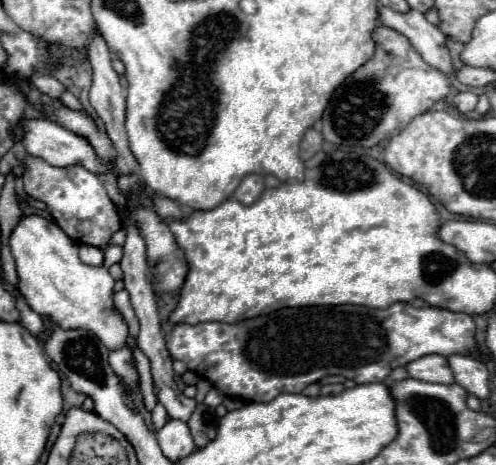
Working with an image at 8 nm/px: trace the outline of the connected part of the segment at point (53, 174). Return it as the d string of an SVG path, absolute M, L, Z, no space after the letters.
M27 157L25 165L27 165L27 171L23 173L25 189L33 193L33 199L43 201L47 205L47 211L53 215L55 223L73 241L105 247L107 241L113 237L113 233L121 229L121 217L95 173L79 165L71 165L63 169L53 167L39 157Z

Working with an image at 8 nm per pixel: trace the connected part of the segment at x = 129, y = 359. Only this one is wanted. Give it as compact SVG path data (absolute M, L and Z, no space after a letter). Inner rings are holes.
M127 345L121 347L121 349L111 351L109 365L127 389L137 389L139 387L139 373L135 369L133 355L131 355L131 349Z

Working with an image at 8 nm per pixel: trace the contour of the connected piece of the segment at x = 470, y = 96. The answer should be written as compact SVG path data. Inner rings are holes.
M457 93L453 97L453 105L459 109L459 113L471 113L477 105L477 95L475 93Z

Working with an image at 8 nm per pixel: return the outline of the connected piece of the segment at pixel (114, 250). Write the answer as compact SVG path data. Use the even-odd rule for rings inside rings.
M109 245L105 249L105 267L111 267L115 263L119 263L123 257L123 247L121 245Z

